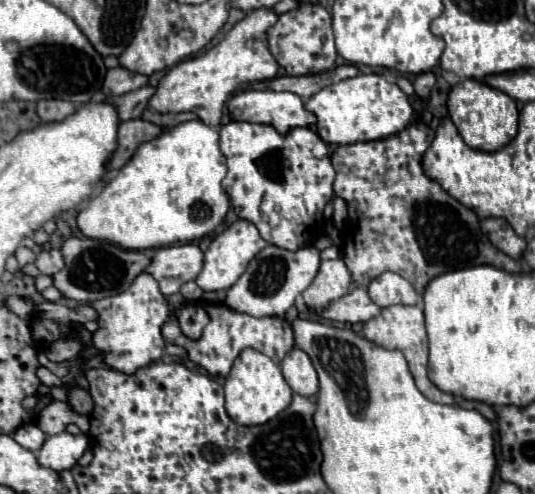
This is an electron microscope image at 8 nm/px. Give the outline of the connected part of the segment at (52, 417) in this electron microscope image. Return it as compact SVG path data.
M50 400L48 406L44 406L36 418L36 426L46 434L60 434L66 430L68 424L76 424L84 434L90 430L90 418L88 416L78 416L76 412L72 412L72 408L66 402L58 402L58 400Z

